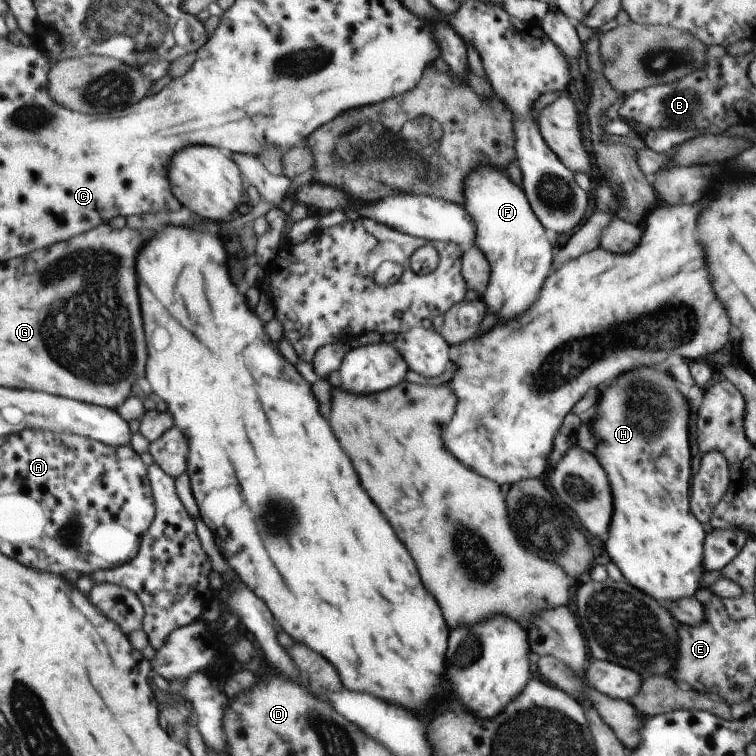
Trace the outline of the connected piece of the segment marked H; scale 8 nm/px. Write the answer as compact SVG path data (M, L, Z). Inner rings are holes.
M635 368L599 390L597 410L591 424L591 428L595 428L595 436L603 440L603 444L595 448L593 456L603 460L606 476L611 476L610 488L615 488L615 524L611 524L611 536L605 536L605 552L629 584L635 584L635 588L647 592L647 596L663 605L697 596L695 590L703 565L701 548L704 548L705 532L687 506L691 478L689 460L692 459L687 430L688 401L684 390L673 384L665 370Z

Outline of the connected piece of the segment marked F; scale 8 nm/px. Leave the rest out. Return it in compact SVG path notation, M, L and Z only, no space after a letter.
M491 165L476 167L470 175L466 176L463 185L462 208L472 219L475 228L475 237L471 246L483 253L490 266L490 279L485 292L480 297L485 302L487 313L497 315L497 323L519 318L521 312L525 314L525 310L529 310L529 304L535 300L541 288L541 282L547 278L551 270L553 252L551 252L549 240L545 238L542 223L534 215L526 193L508 177L505 170L499 170Z

